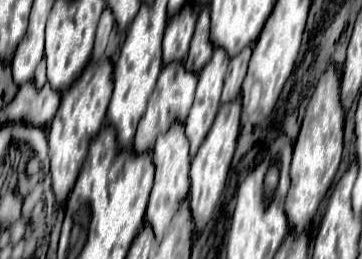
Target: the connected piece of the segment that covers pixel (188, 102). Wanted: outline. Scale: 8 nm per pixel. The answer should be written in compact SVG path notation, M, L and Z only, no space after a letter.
M183 63L181 65L165 65L163 67L163 71L159 75L159 81L157 81L157 87L155 87L151 99L149 99L147 113L143 115L143 119L139 121L139 127L137 127L137 135L135 135L135 143L133 143L135 153L151 153L157 137L161 133L169 131L169 127L175 121L185 125L185 117L189 115L189 109L193 105L195 87L197 87L197 77L193 73L189 73L183 67Z

